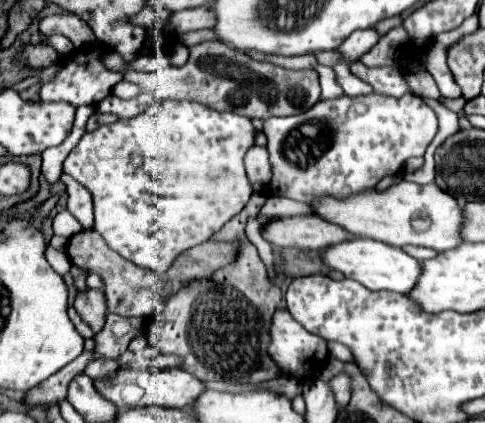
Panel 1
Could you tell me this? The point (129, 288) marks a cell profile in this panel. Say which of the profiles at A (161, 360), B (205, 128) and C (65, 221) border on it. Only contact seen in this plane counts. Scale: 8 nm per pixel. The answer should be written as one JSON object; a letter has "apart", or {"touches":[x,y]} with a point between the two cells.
{"A":"apart","B":{"touches":[135,263]},"C":{"touches":[76,233]}}

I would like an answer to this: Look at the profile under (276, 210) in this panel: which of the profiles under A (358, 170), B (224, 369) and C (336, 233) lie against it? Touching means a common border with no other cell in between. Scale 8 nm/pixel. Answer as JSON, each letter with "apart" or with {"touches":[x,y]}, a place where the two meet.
{"A":{"touches":[289,198]},"B":{"touches":[263,204]},"C":{"touches":[287,215]}}

